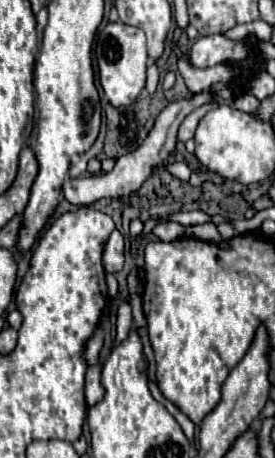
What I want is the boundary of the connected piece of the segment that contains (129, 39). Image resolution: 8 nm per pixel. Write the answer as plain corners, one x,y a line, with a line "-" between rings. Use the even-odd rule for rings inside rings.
121,21
107,23
103,31
97,35
95,55
99,63
99,75
101,75
105,97
111,101
113,107
131,105
145,87
145,69
147,69
145,33
139,27
125,25

